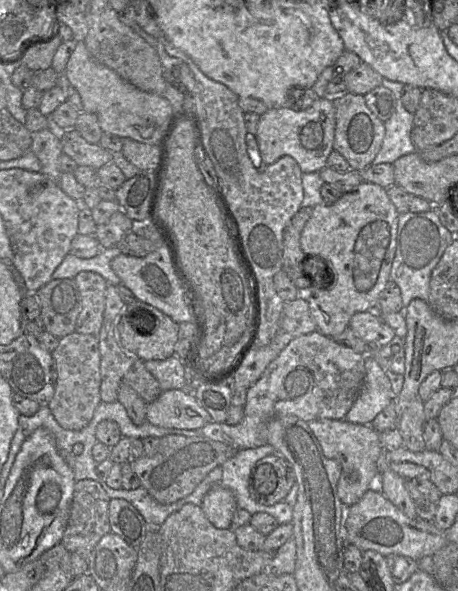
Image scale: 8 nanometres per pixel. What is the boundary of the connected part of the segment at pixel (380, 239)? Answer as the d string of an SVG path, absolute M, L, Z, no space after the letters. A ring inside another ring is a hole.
M364 181L352 191L342 193L334 203L321 203L312 208L300 234L300 247L306 259L310 257L311 262L322 266L316 268L319 276L315 272L306 277L307 280L314 278L315 282L301 295L308 302L318 332L328 337L338 335L349 326L355 313L377 312L378 297L390 280L397 246L398 216L386 189Z

